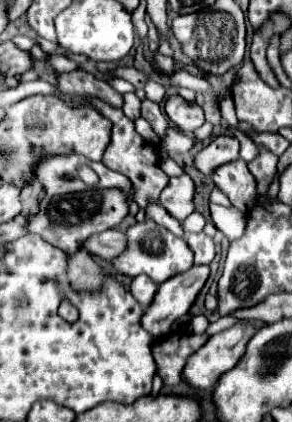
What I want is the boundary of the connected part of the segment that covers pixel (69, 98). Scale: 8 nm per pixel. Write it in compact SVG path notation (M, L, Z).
M61 91L57 93L57 97L59 97L63 103L71 105L71 107L91 107L91 109L95 109L97 113L101 113L103 117L107 117L107 119L113 123L113 129L111 129L111 143L109 143L109 147L105 149L103 159L101 159L103 165L109 167L109 169L113 169L113 171L119 171L119 173L123 173L125 177L131 179L131 183L133 183L133 201L135 201L141 209L147 209L149 203L159 203L159 195L161 195L161 191L165 189L169 177L167 177L167 173L161 169L161 157L159 157L157 149L155 149L149 141L145 141L145 139L135 131L133 121L127 119L121 109L109 105L107 101L103 101L103 99L99 99L99 97L67 95L67 93L61 93Z

